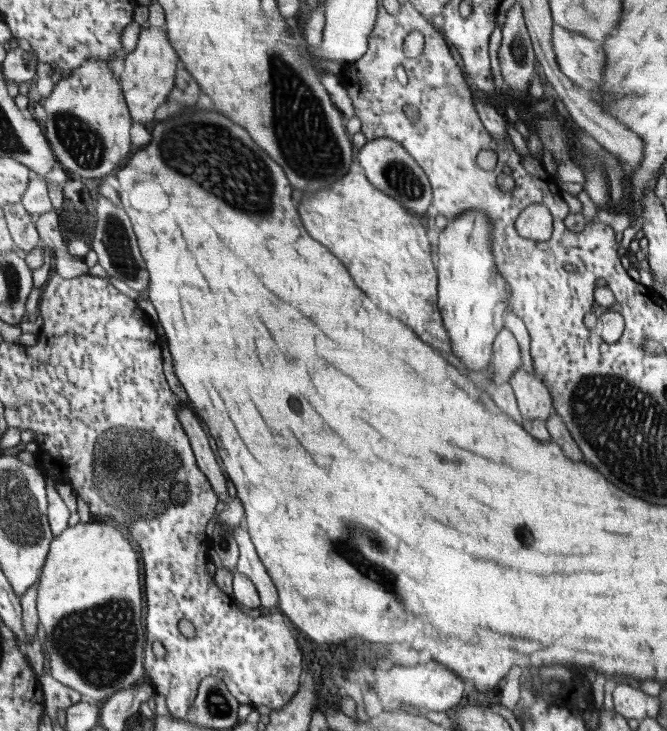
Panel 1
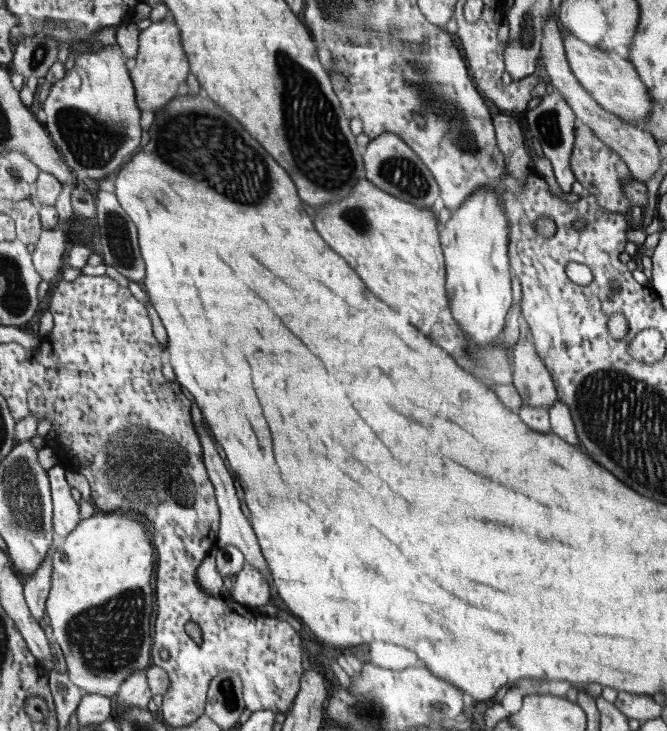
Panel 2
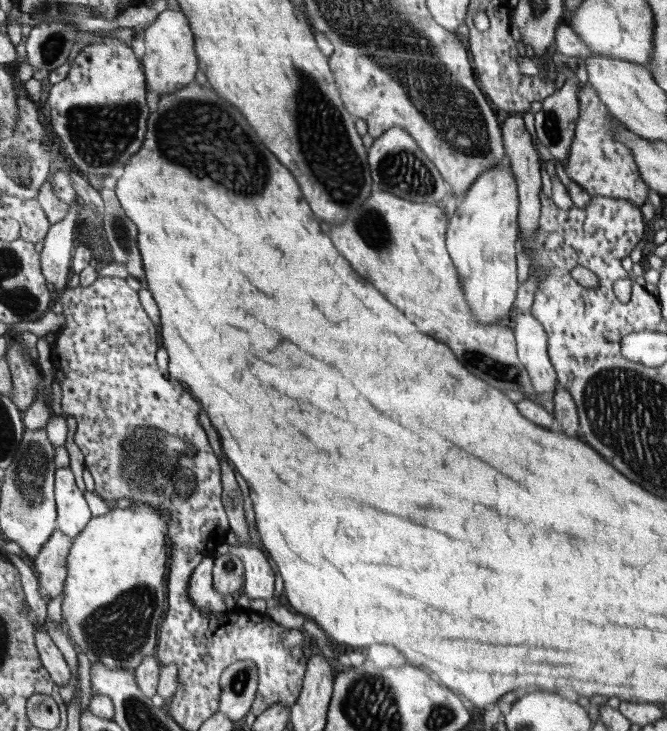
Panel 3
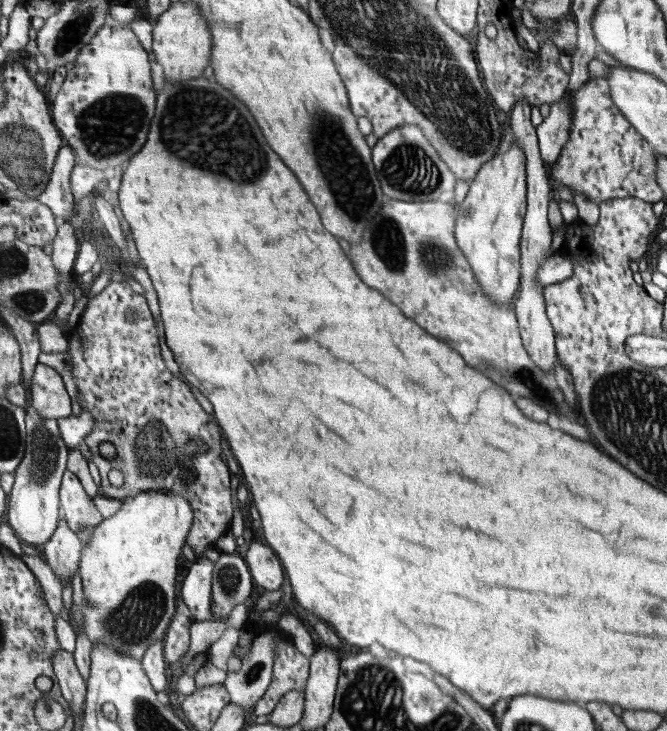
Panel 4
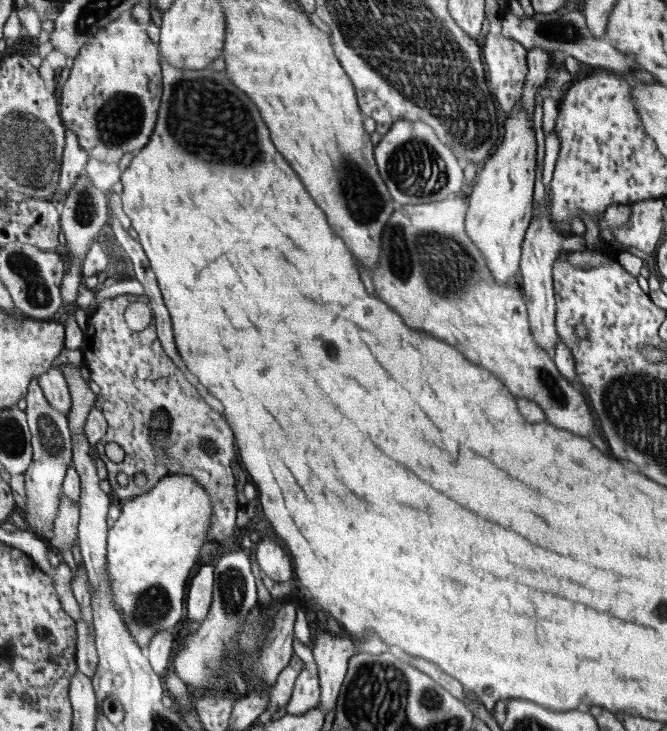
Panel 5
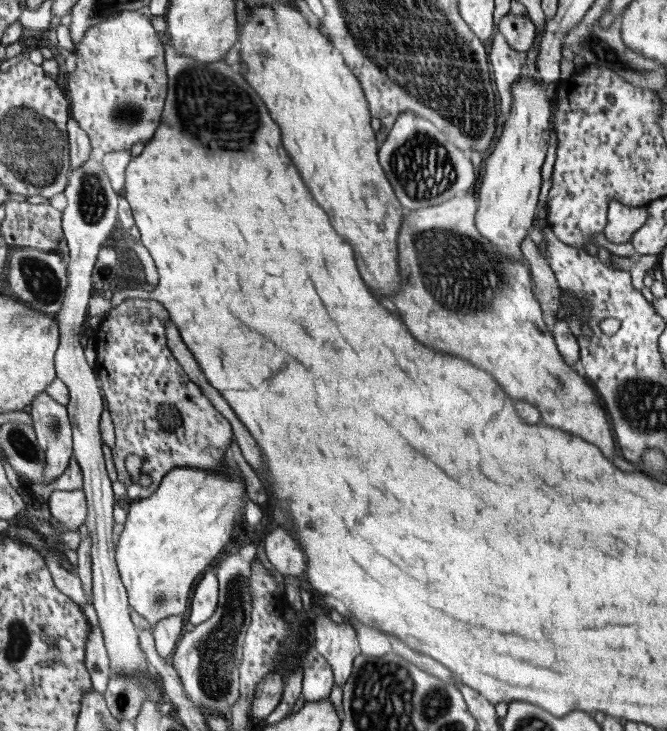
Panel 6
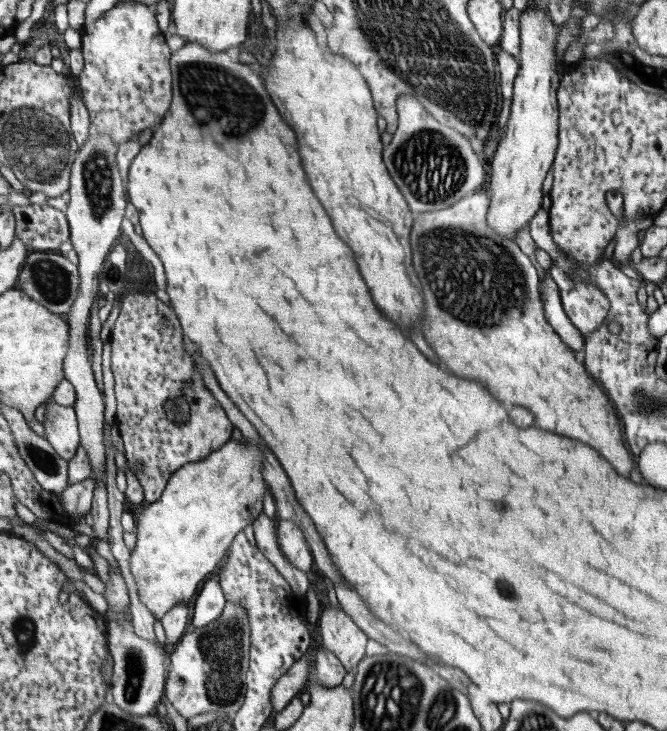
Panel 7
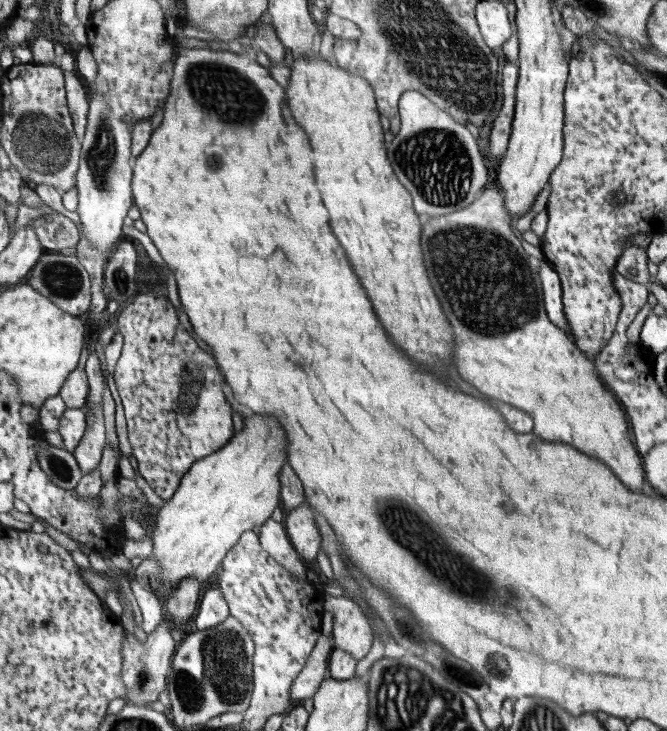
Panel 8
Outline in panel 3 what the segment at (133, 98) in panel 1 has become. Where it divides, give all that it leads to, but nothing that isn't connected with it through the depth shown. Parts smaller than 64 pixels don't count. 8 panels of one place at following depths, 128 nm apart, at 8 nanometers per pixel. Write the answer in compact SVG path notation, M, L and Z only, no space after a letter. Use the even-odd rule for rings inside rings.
M164 10L152 24L144 27L145 54L141 67L146 69L146 86L150 92L170 94L195 80L200 68L197 56L196 35L189 19L182 12Z

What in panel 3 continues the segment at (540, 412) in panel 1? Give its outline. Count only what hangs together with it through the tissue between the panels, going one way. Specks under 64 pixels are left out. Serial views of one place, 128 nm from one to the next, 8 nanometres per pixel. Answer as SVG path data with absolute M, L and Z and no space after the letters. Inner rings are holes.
M530 309L513 315L511 320L517 337L517 353L533 380L535 394L555 392L557 371L549 357L549 335Z

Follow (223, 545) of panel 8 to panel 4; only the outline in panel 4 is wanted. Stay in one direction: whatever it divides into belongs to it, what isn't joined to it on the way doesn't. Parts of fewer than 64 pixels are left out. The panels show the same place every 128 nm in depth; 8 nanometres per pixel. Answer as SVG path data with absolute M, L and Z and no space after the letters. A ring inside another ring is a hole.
M168 491L139 493L121 505L111 518L104 519L92 530L92 539L84 543L79 568L83 592L88 605L80 607L83 612L83 630L93 646L96 643L111 645L134 658L145 656L147 650L164 638L176 610L176 588L182 547L187 544L196 514L187 492Z

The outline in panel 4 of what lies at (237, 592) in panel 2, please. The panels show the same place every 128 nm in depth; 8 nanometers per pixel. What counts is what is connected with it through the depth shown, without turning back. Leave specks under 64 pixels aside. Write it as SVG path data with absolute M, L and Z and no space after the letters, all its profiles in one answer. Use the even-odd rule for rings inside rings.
M250 539L243 550L239 551L247 562L253 584L262 586L264 591L278 591L284 582L285 569L275 550L260 541Z

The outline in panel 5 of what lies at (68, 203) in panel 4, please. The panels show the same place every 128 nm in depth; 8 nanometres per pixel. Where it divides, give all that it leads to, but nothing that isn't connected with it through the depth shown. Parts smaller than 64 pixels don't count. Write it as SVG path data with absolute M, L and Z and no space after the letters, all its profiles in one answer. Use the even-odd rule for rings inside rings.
M69 132L66 137L65 157L62 158L62 176L58 183L58 190L54 194L62 192L62 202L65 201L67 192L72 188L74 181L85 170L89 154L80 146L74 132Z

